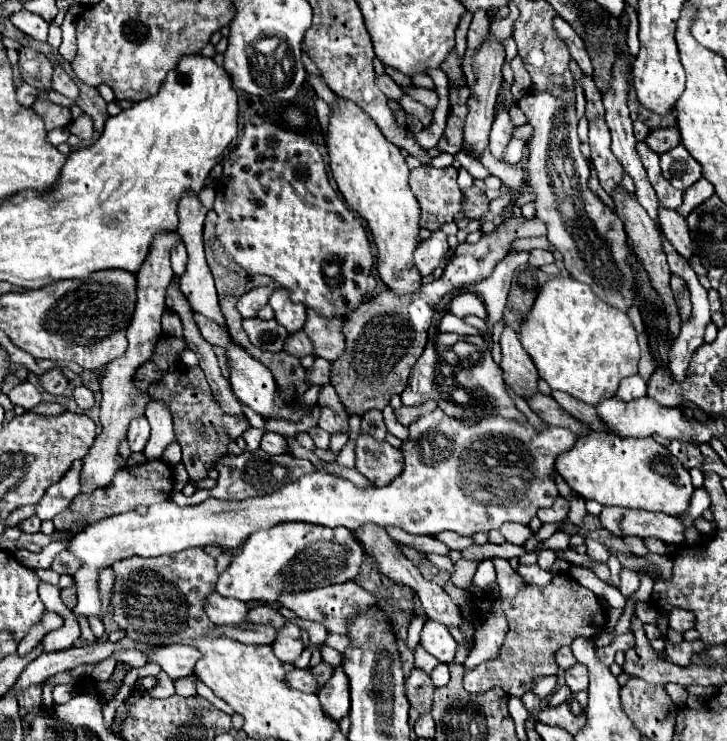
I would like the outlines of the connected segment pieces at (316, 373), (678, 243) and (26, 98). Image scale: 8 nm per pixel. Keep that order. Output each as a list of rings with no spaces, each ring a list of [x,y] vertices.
[[[316,358],[312,368],[306,370],[306,384],[308,386],[324,386],[330,382],[330,362]]]
[[[660,208],[660,228],[662,228],[662,234],[672,242],[672,246],[678,250],[678,254],[690,262],[692,258],[692,240],[690,240],[690,232],[688,232],[688,224],[686,220],[676,212],[668,212],[664,208]]]
[[[22,84],[18,90],[16,90],[16,100],[20,106],[32,106],[32,102],[36,100],[36,94],[38,90],[28,86],[28,84]]]

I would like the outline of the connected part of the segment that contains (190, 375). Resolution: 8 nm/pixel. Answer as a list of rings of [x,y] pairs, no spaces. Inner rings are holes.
[[[170,368],[164,374],[164,380],[160,384],[154,384],[152,388],[148,388],[150,400],[162,400],[170,408],[176,442],[182,446],[182,462],[192,482],[206,478],[208,470],[212,468],[212,462],[218,456],[226,454],[228,442],[242,436],[242,432],[248,430],[250,426],[248,420],[238,420],[224,414],[218,402],[214,400],[210,388],[204,382],[206,382],[204,374],[198,368],[184,368],[184,372]]]

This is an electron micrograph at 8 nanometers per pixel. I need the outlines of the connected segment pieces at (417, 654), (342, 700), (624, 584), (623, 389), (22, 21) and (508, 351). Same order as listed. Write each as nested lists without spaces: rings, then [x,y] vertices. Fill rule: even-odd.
[[[416,646],[416,650],[414,650],[414,664],[416,664],[416,668],[424,670],[426,674],[430,674],[440,662],[434,656],[430,656],[422,646]]]
[[[342,664],[334,670],[332,678],[320,688],[318,698],[324,712],[334,720],[340,720],[350,712],[350,688],[348,688],[348,676],[344,674]]]
[[[622,568],[622,574],[620,574],[620,592],[624,594],[624,598],[628,598],[636,590],[638,590],[638,586],[640,586],[640,578],[638,578],[638,574],[636,572],[630,572],[630,570],[624,570]]]
[[[640,374],[628,376],[628,378],[620,380],[620,386],[618,386],[618,390],[616,390],[614,396],[616,396],[618,400],[624,400],[624,402],[642,398],[642,396],[646,396],[646,382],[642,380]]]
[[[20,10],[20,12],[16,12],[16,14],[12,14],[10,16],[10,22],[18,28],[18,30],[22,30],[24,34],[28,34],[28,36],[32,36],[34,40],[46,40],[46,36],[48,36],[48,22],[42,18],[42,16],[38,16],[38,14],[34,14],[34,12],[28,12],[28,10]]]
[[[510,326],[504,328],[500,346],[502,346],[500,368],[506,386],[524,400],[532,398],[532,394],[538,392],[538,372],[528,352],[522,348],[518,334]]]

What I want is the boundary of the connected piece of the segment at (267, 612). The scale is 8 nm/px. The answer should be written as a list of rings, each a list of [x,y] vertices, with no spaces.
[[[256,606],[248,612],[248,622],[252,624],[266,624],[266,626],[272,626],[272,628],[282,628],[286,618],[280,616],[274,608],[268,608],[268,606]]]

